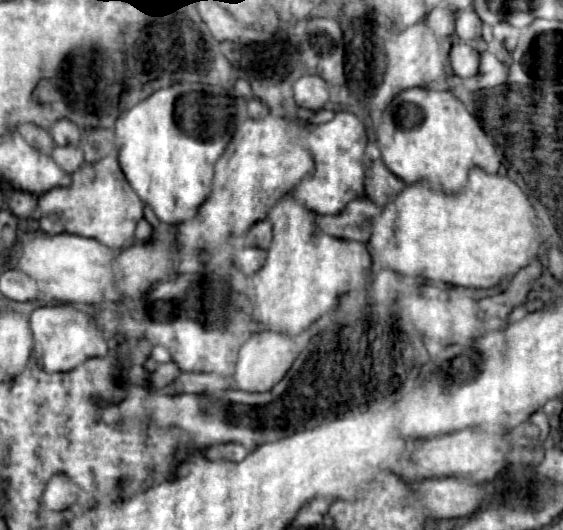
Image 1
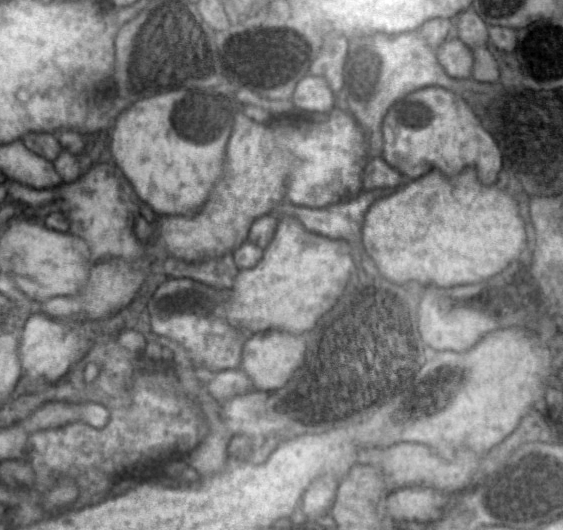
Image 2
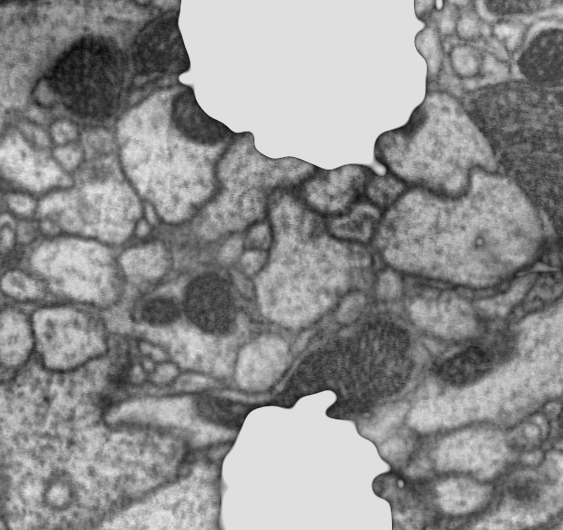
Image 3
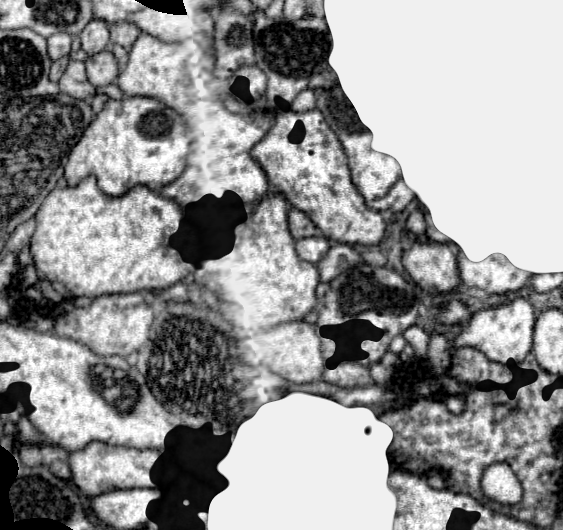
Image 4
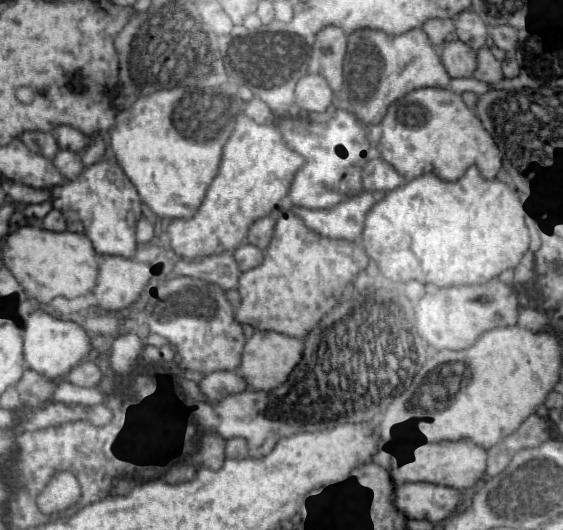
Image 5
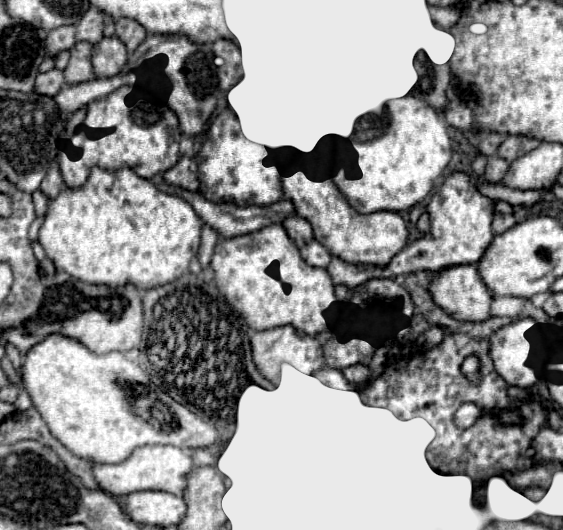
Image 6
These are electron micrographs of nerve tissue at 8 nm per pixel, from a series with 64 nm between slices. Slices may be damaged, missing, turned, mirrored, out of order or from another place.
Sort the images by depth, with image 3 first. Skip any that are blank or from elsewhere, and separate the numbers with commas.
3, 1, 4, 5, 2, 6

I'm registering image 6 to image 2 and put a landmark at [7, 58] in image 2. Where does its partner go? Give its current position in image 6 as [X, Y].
[555, 58]

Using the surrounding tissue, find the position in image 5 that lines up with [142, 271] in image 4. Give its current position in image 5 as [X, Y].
[421, 262]

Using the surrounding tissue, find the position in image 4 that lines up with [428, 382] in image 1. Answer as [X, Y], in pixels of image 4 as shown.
[135, 391]

